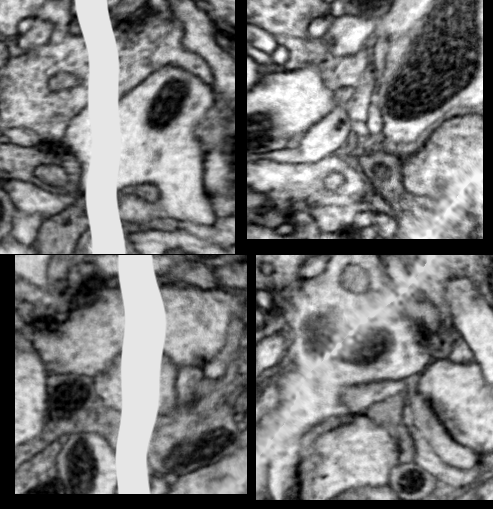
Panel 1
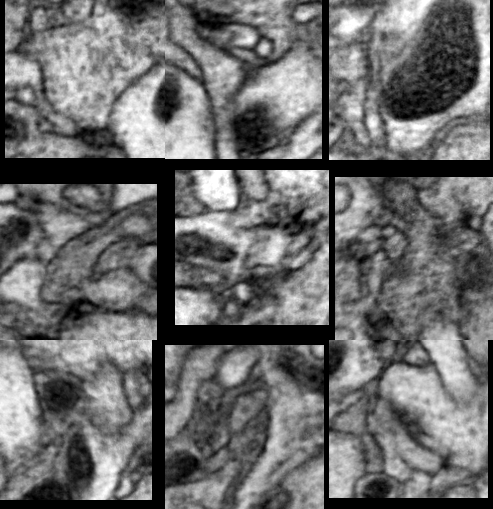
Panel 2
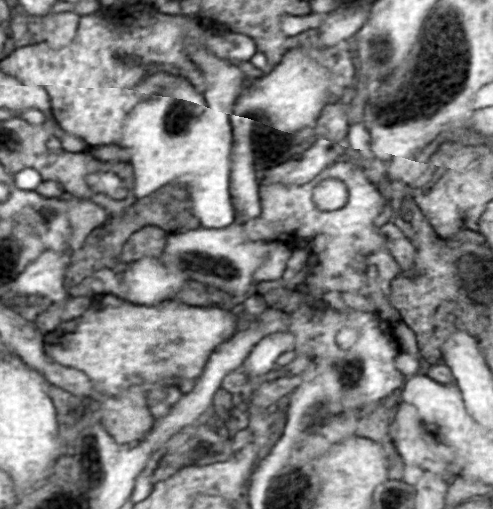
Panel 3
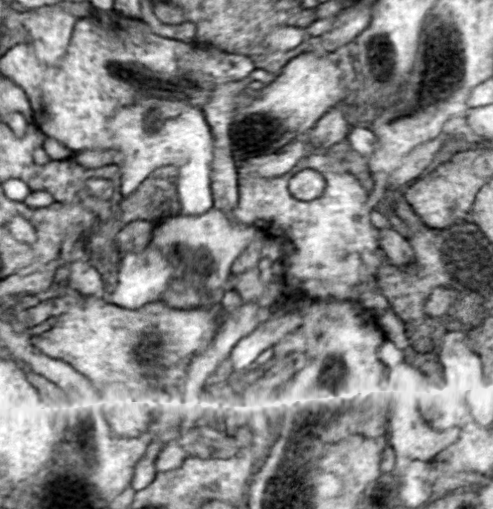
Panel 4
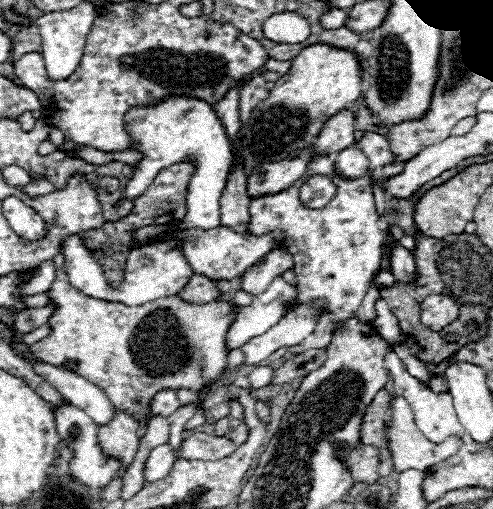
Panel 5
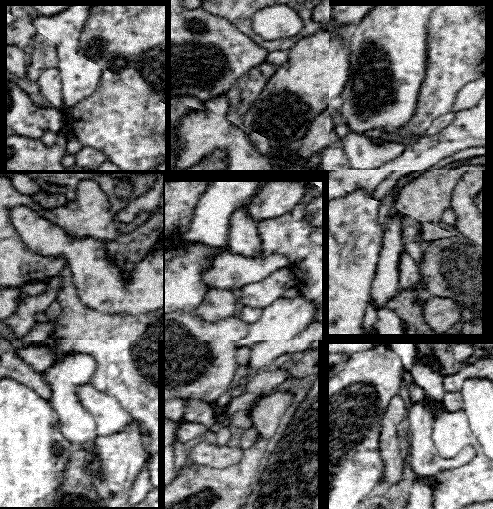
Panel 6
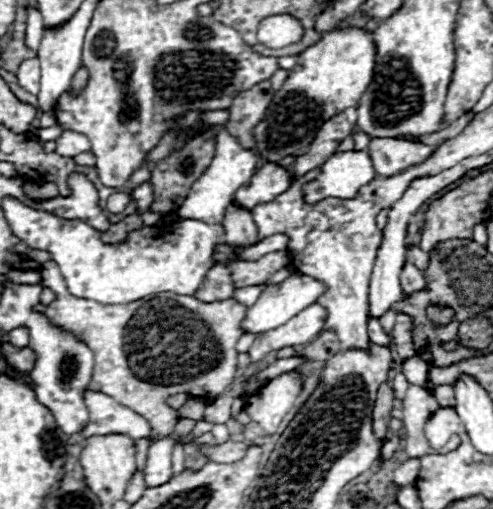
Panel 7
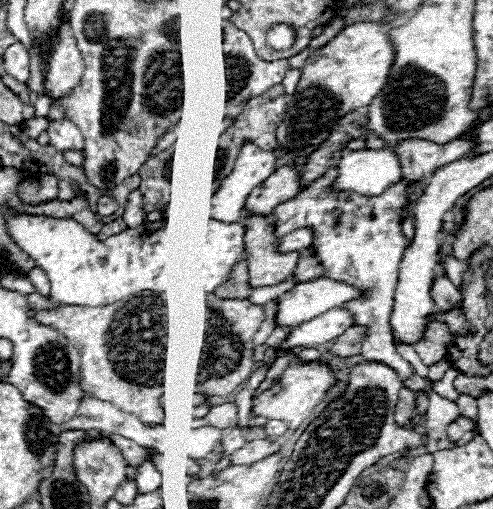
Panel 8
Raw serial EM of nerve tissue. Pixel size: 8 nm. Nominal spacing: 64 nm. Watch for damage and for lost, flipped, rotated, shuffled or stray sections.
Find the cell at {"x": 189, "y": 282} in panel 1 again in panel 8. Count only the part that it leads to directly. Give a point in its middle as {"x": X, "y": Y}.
{"x": 238, "y": 287}

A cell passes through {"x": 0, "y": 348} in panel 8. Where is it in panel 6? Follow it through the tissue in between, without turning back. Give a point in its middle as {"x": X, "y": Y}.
{"x": 34, "y": 339}

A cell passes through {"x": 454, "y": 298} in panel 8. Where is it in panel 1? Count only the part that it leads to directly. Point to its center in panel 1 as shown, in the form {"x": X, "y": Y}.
{"x": 386, "y": 226}

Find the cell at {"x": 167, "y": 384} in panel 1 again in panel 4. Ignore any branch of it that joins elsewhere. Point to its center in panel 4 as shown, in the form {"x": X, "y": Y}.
{"x": 131, "y": 419}

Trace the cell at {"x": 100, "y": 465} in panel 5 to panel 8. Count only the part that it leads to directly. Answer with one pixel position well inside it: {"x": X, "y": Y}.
{"x": 46, "y": 369}

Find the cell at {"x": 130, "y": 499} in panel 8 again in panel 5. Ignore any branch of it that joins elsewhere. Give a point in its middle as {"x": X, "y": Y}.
{"x": 132, "y": 352}

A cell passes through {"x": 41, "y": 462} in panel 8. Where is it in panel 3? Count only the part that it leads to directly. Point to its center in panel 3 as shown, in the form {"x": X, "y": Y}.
{"x": 20, "y": 420}

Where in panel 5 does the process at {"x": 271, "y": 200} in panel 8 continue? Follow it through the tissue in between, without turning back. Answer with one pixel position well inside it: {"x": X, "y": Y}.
{"x": 269, "y": 178}

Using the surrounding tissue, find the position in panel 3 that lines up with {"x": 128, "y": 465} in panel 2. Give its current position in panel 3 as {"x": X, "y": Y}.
{"x": 144, "y": 469}

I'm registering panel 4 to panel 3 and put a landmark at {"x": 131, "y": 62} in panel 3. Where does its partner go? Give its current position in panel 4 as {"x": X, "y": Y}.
{"x": 126, "y": 74}

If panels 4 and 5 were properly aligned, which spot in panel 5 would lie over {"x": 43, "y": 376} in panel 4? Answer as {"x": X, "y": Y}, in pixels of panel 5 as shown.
{"x": 47, "y": 384}

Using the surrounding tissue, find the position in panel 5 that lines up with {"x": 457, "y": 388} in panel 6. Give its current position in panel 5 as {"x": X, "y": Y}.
{"x": 445, "y": 377}

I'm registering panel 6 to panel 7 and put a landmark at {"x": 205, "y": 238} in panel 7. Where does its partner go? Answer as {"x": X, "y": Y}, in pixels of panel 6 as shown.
{"x": 211, "y": 257}

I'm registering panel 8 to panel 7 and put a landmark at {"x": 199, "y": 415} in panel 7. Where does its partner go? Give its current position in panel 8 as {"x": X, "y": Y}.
{"x": 210, "y": 417}

